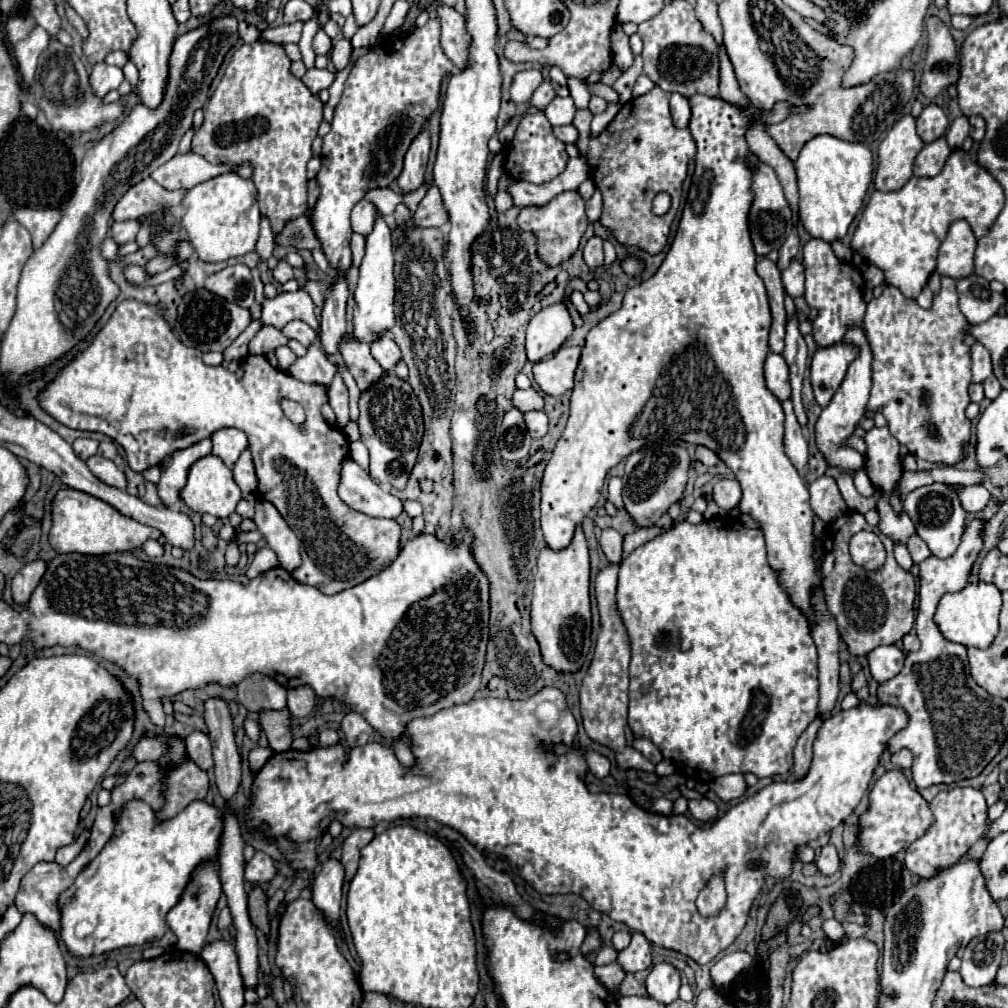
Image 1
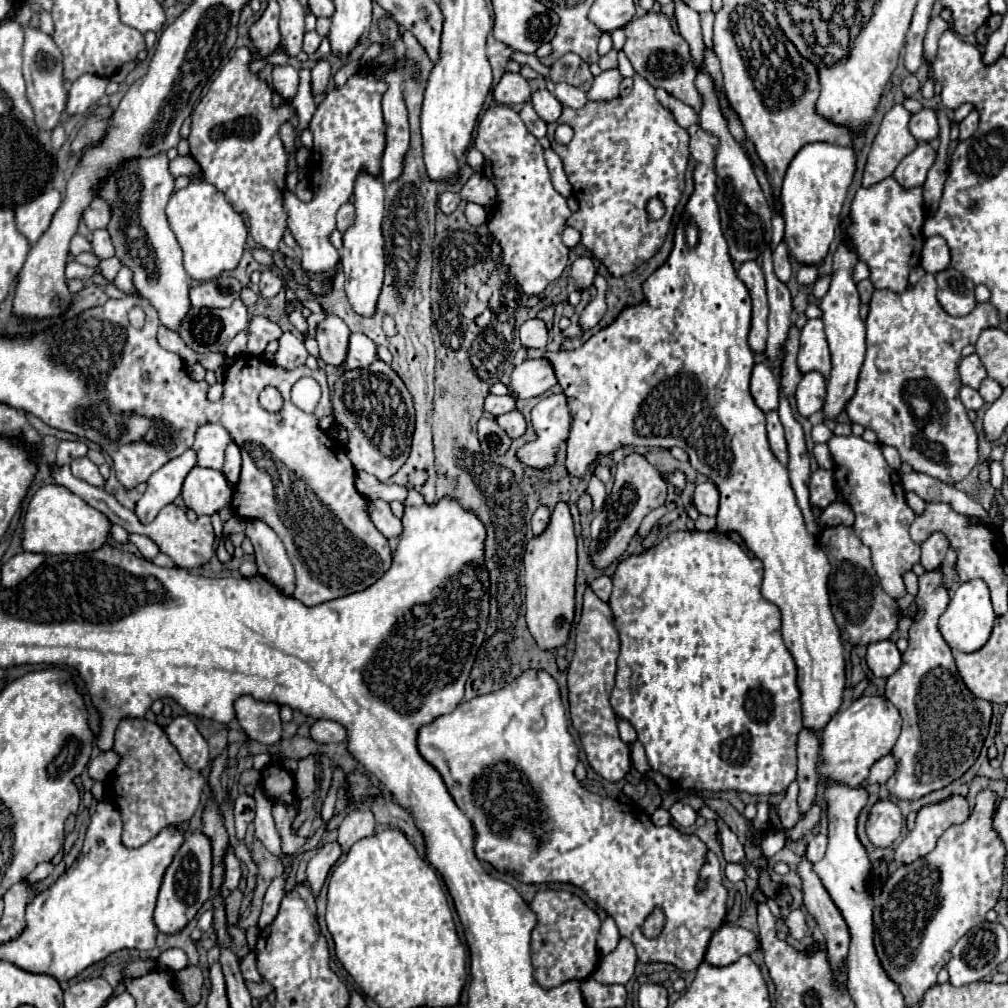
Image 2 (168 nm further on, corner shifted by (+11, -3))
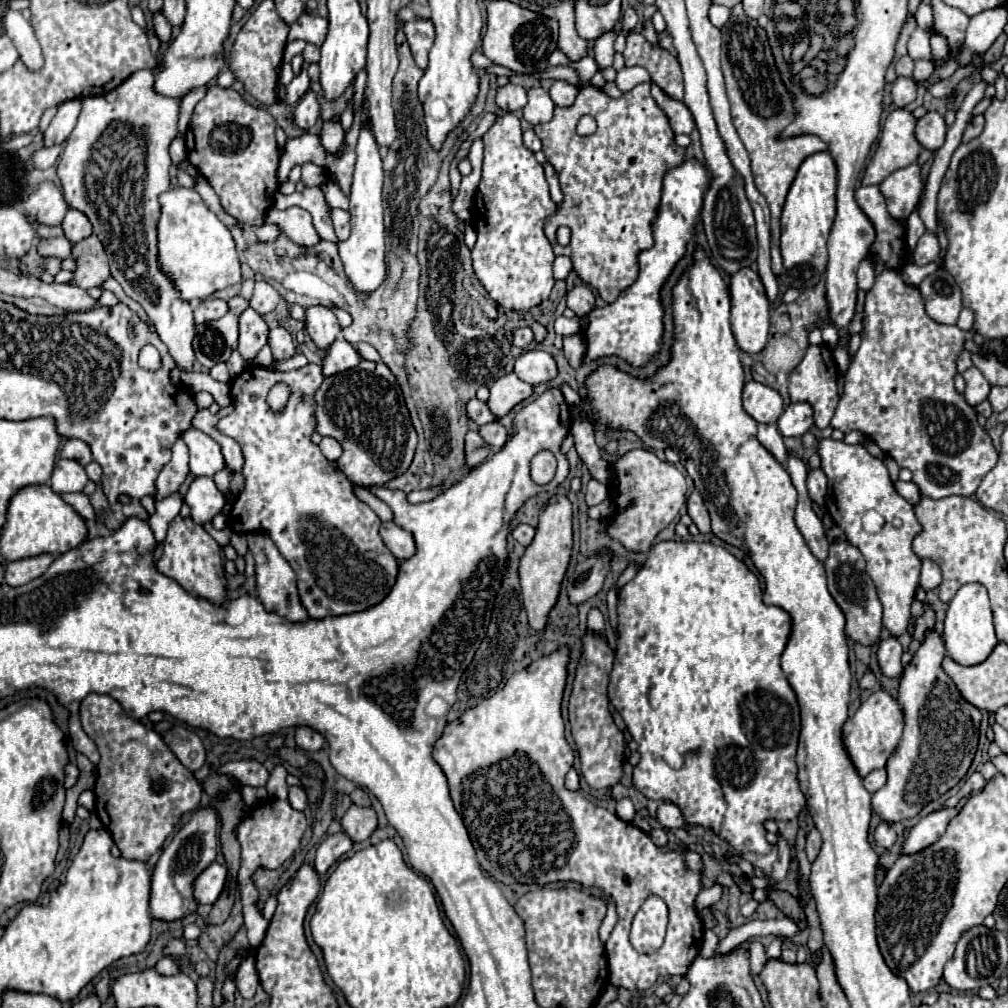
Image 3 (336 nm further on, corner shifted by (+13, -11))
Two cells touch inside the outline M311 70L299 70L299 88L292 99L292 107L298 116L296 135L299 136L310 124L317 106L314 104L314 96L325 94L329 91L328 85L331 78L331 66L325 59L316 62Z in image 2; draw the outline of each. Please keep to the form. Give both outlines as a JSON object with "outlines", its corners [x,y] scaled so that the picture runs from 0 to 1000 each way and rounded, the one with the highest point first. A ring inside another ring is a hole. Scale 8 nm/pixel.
{"outlines":[[[[322,59],[313,62],[312,67],[309,68],[309,91],[310,95],[322,93],[326,90],[325,84],[328,77],[328,65]]],[[[297,69],[296,72],[297,87],[289,102],[294,115],[296,115],[296,124],[294,124],[295,135],[306,127],[308,118],[314,108],[309,91],[309,69]]]]}

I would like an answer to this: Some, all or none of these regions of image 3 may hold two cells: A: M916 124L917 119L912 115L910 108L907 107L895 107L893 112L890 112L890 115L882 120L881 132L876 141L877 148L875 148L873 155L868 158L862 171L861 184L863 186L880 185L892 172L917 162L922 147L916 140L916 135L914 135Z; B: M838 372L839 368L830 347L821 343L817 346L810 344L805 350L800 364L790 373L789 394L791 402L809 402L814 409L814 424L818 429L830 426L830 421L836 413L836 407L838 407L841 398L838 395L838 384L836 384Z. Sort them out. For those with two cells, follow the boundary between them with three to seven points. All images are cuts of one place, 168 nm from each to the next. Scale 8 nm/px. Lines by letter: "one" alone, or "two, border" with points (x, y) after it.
A: one
B: one

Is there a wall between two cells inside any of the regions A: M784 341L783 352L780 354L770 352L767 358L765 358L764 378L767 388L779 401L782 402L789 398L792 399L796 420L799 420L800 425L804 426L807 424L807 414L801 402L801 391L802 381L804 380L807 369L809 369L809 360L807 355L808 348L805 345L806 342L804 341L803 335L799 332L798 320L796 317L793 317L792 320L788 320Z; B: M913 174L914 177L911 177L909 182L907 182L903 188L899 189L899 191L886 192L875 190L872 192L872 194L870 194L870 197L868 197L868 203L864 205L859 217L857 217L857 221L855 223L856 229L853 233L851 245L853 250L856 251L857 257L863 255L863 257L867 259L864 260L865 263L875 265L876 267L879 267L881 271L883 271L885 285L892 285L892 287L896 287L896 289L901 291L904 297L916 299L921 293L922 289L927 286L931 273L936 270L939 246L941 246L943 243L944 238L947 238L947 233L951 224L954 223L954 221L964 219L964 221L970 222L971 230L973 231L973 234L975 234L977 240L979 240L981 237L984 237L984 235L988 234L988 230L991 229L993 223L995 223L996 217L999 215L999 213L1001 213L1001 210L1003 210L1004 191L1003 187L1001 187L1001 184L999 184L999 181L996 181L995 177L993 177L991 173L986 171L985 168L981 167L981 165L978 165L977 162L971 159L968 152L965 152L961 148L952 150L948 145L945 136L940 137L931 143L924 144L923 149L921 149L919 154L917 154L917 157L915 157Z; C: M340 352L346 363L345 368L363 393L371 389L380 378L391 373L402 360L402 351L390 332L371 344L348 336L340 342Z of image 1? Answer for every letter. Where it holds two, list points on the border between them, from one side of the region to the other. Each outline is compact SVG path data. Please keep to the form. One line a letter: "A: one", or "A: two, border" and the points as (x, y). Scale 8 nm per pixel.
A: two, border (780, 354), (789, 370), (790, 397)
B: two, border (952, 150), (942, 169), (937, 174), (933, 176), (914, 176)
C: two, border (370, 344), (371, 355), (389, 372)

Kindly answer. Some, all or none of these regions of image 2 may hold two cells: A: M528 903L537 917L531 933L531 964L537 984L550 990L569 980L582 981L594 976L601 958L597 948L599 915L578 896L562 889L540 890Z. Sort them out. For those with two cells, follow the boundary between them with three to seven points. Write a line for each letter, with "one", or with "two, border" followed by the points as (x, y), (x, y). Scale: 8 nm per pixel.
A: one

